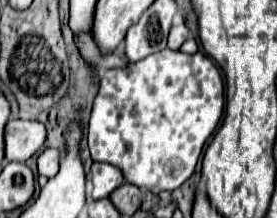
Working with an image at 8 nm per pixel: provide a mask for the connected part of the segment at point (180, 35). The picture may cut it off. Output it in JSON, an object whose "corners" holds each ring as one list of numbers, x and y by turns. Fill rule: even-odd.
{"corners":[[177,18,173,28,171,28,171,32,169,32,169,48,171,50,179,50,181,44,187,40,187,36,189,36,189,28]]}

